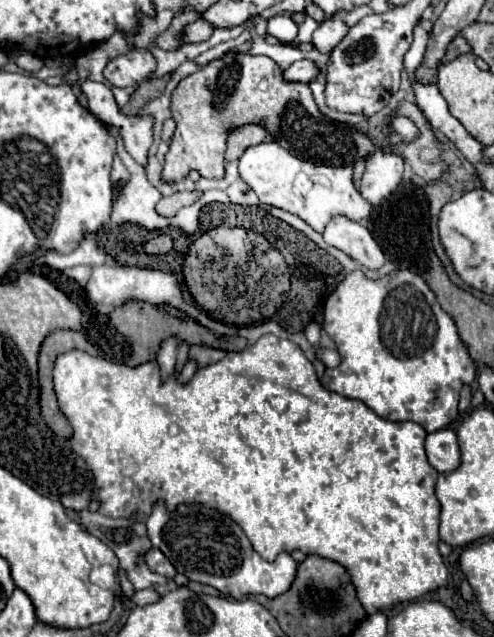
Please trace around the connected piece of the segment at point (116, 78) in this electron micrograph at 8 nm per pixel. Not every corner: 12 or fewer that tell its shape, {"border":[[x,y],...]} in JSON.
{"border":[[148,50],[112,60],[104,76],[112,86],[132,86],[156,68]]}

